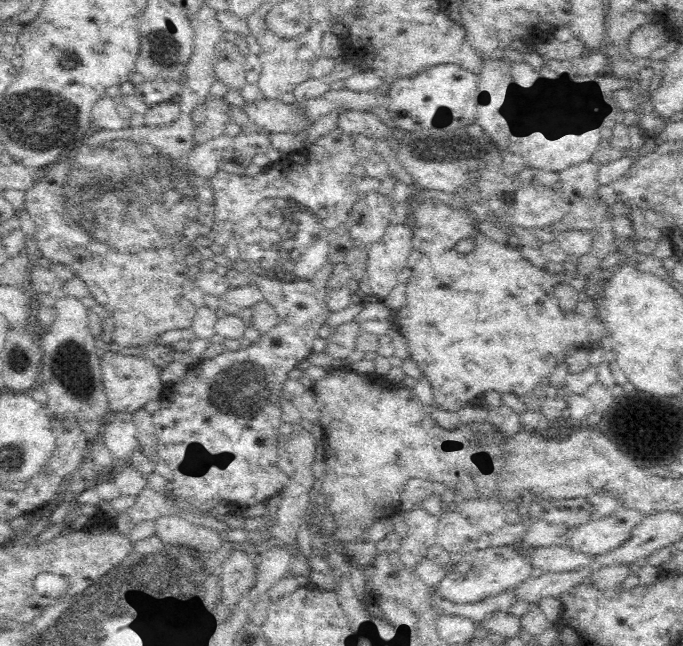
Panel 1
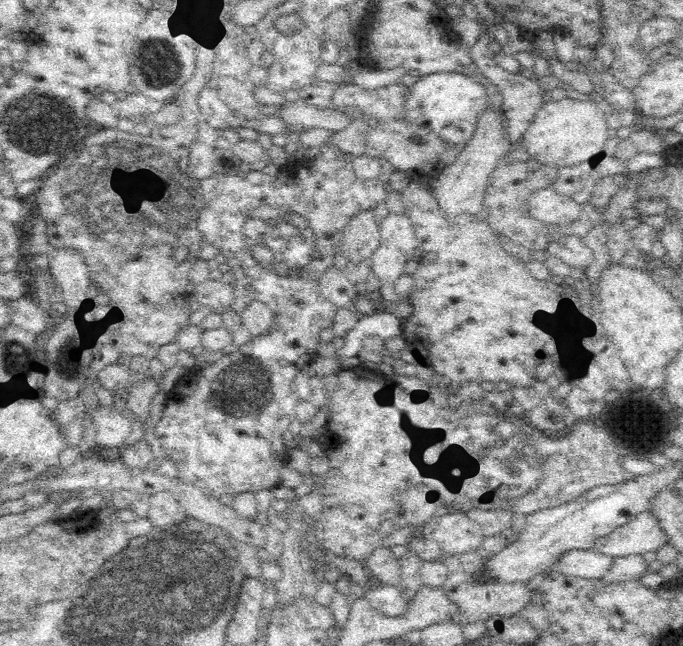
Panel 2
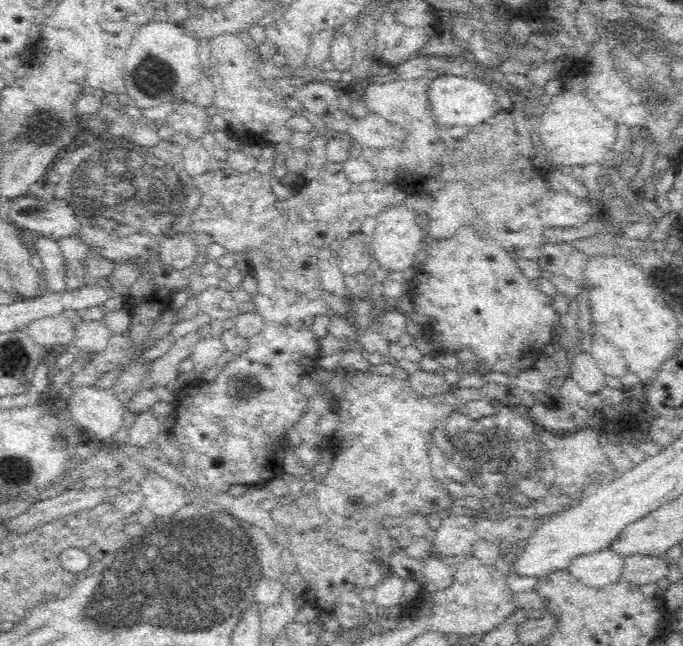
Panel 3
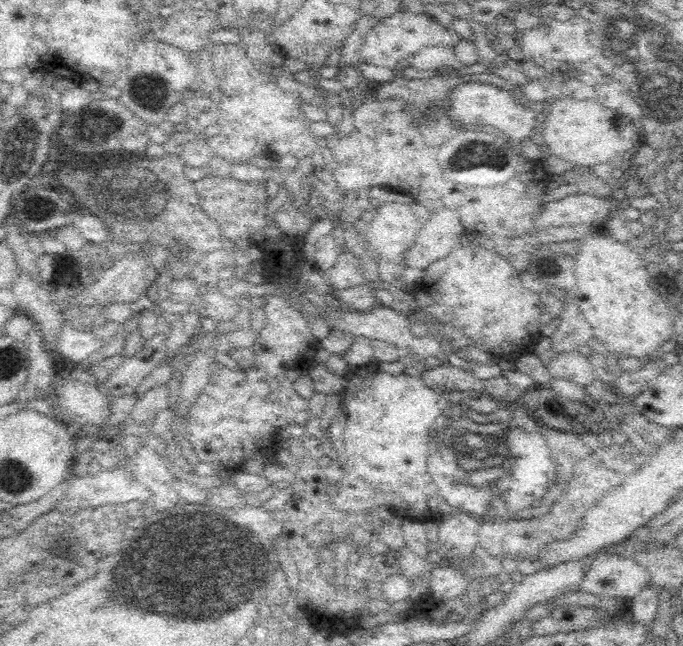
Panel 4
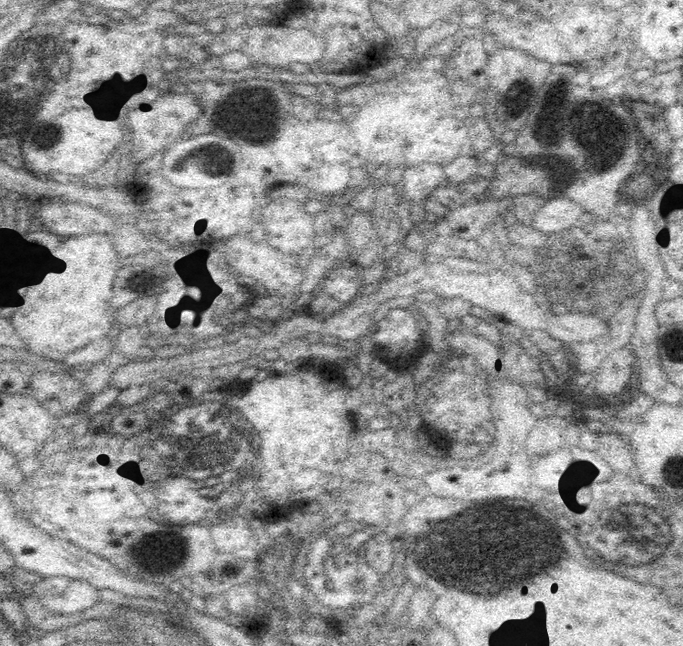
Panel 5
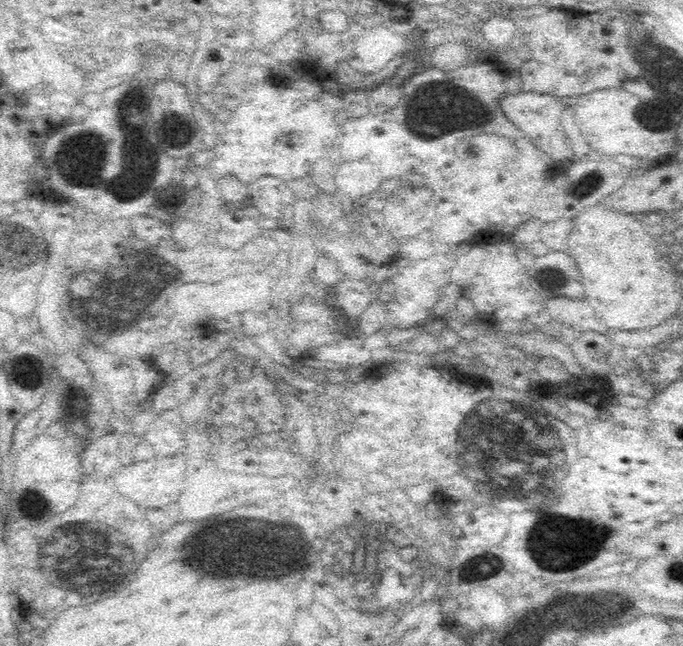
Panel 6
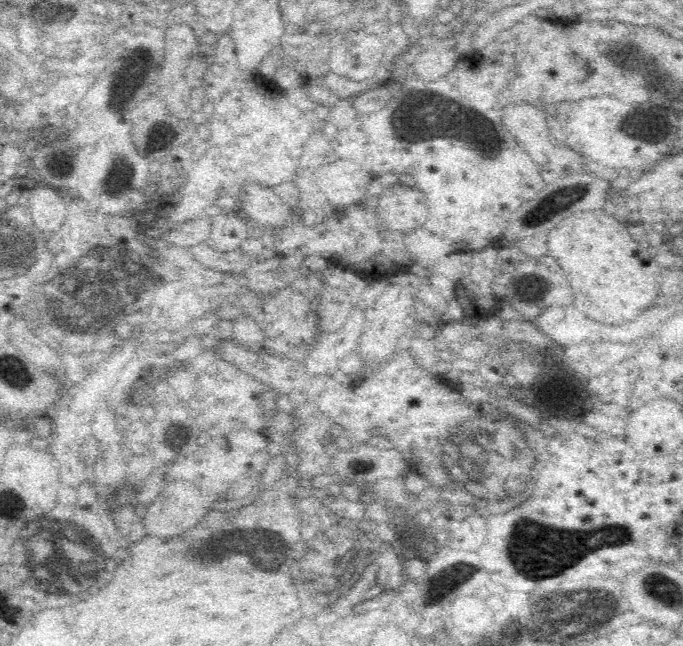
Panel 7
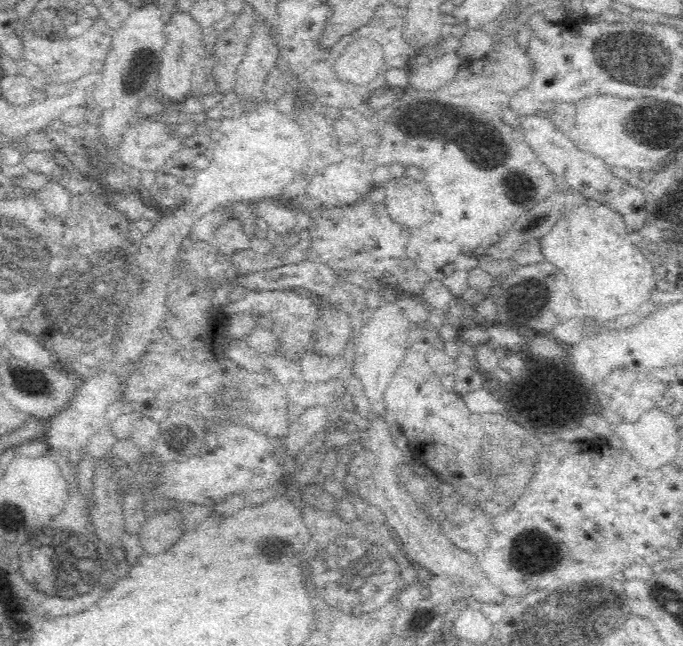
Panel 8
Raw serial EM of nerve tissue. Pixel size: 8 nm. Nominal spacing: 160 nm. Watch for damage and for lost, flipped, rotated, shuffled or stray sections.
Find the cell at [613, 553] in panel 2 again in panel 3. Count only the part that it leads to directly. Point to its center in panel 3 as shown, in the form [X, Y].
[654, 536]

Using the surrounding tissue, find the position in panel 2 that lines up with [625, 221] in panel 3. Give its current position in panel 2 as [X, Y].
[625, 221]

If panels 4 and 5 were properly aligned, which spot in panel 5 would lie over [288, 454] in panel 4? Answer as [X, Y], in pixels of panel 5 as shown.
[401, 448]

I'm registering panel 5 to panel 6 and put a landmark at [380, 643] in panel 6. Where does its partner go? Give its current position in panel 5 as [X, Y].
[344, 644]

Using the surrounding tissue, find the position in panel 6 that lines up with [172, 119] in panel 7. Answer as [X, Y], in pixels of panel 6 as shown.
[186, 119]

